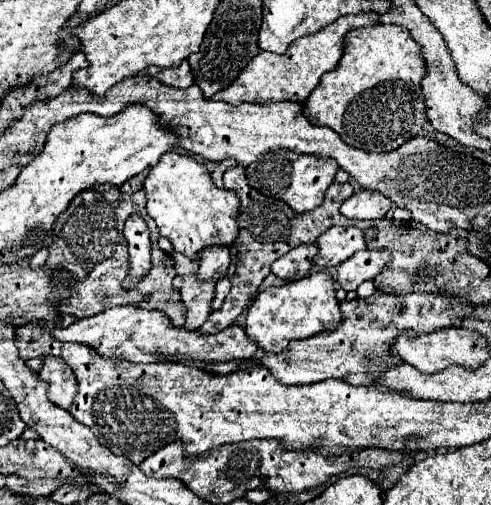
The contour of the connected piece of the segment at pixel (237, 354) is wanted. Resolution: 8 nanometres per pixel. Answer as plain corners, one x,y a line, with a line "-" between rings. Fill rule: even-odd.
115,306
93,318
75,320
67,328
51,328
49,334
59,342
75,342
91,348
95,354
103,358
121,358
129,362
155,362
159,356
183,356
205,362
221,362
221,360
243,360
253,358
257,354
257,344
251,344
245,330
237,324
211,334
201,336
199,330
187,332
185,328
169,328
169,320
161,312
149,312
133,306

